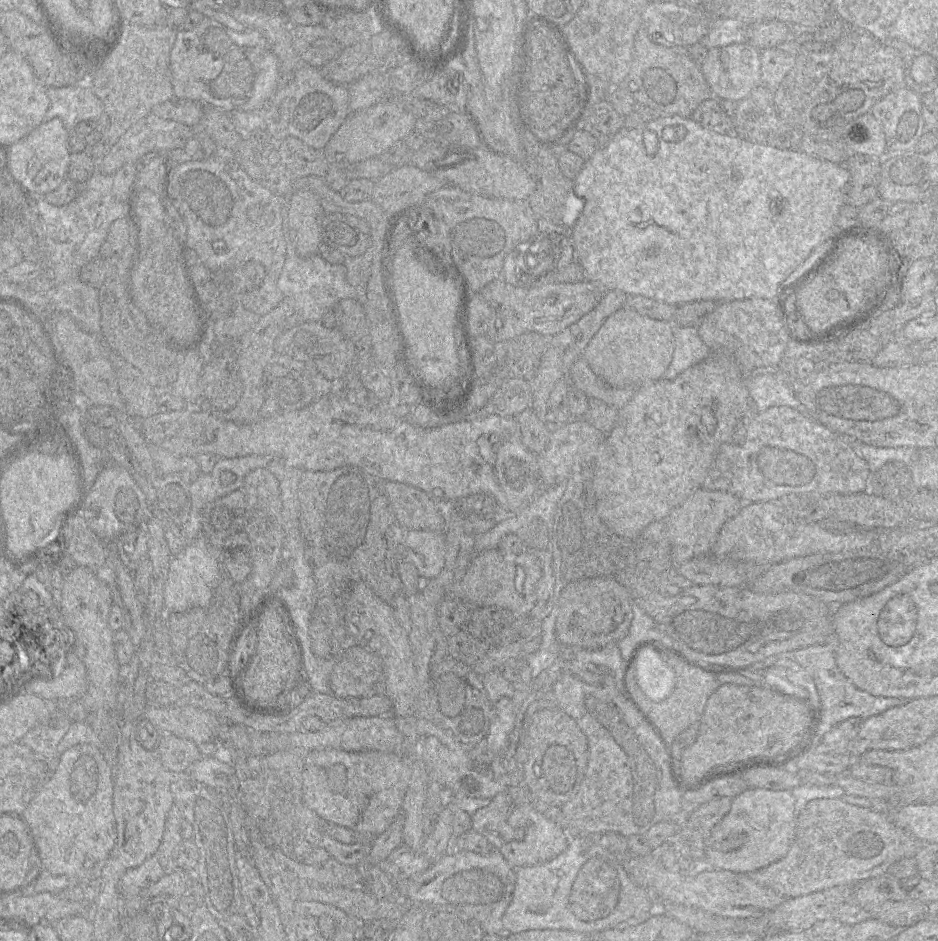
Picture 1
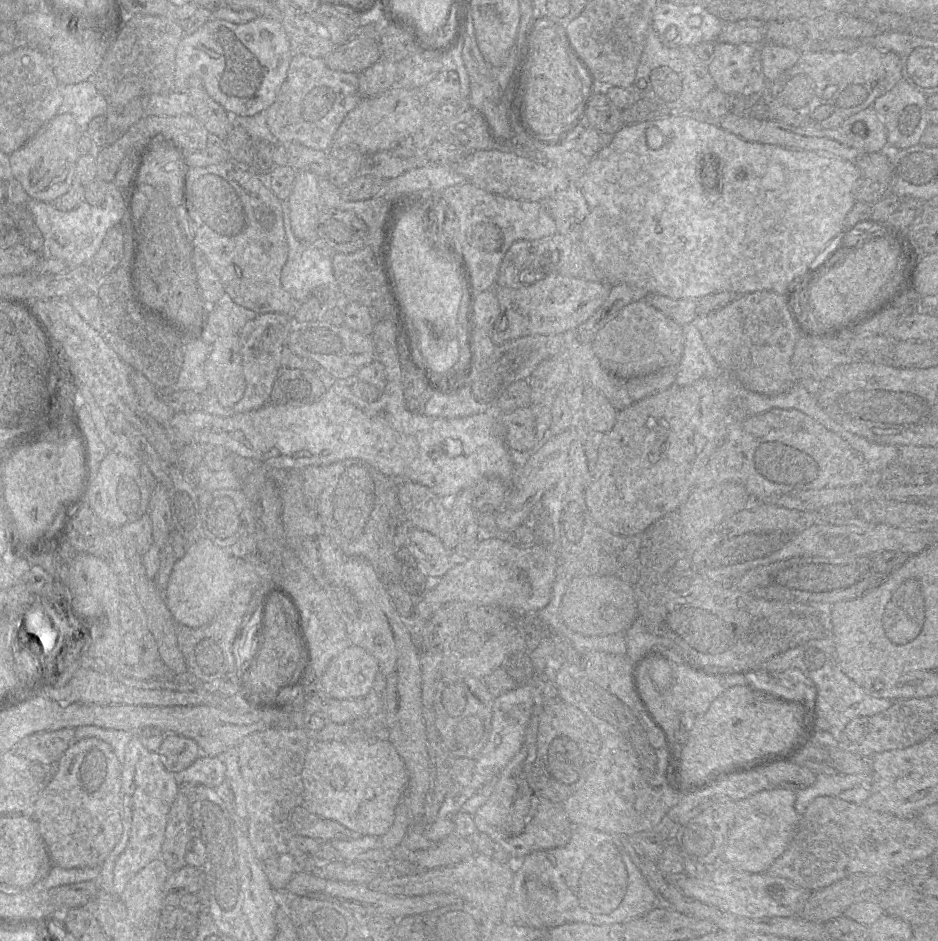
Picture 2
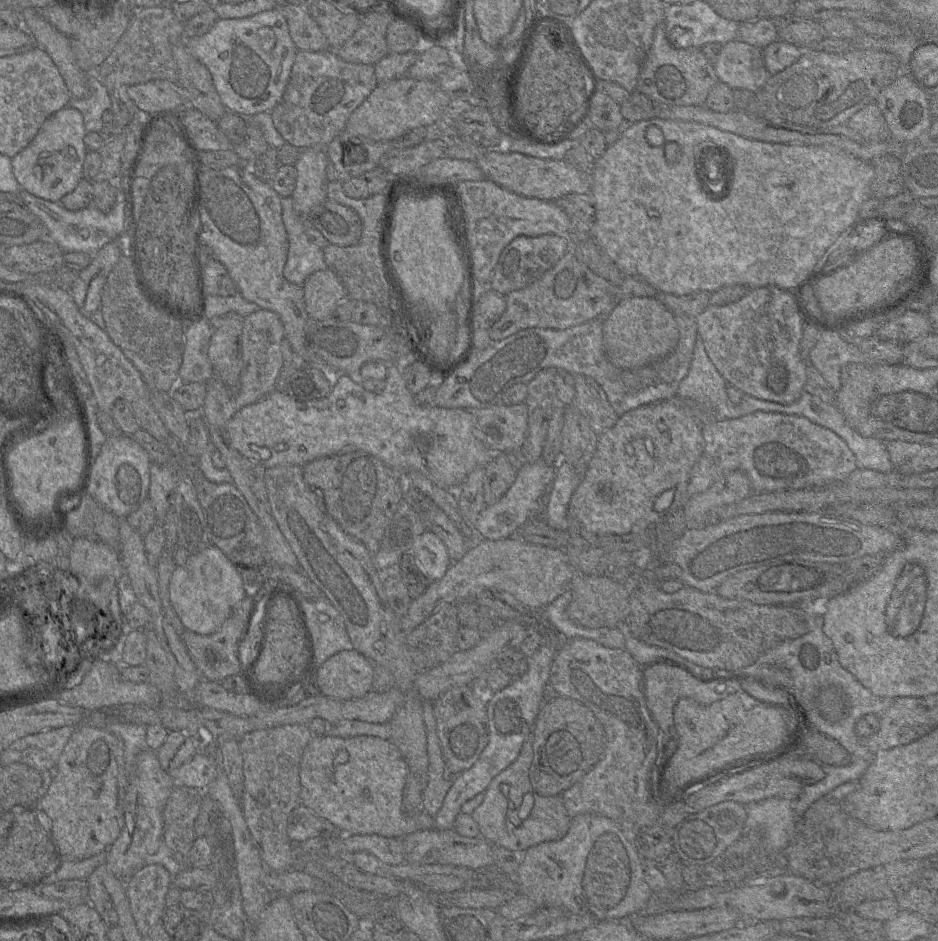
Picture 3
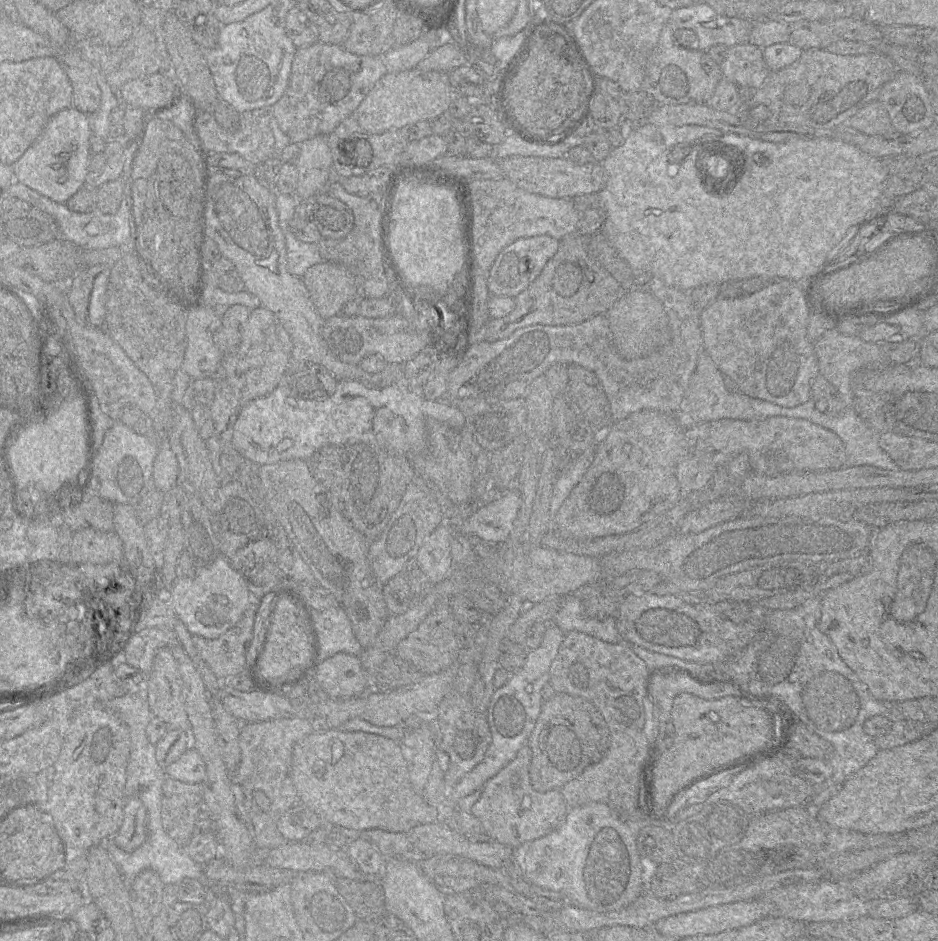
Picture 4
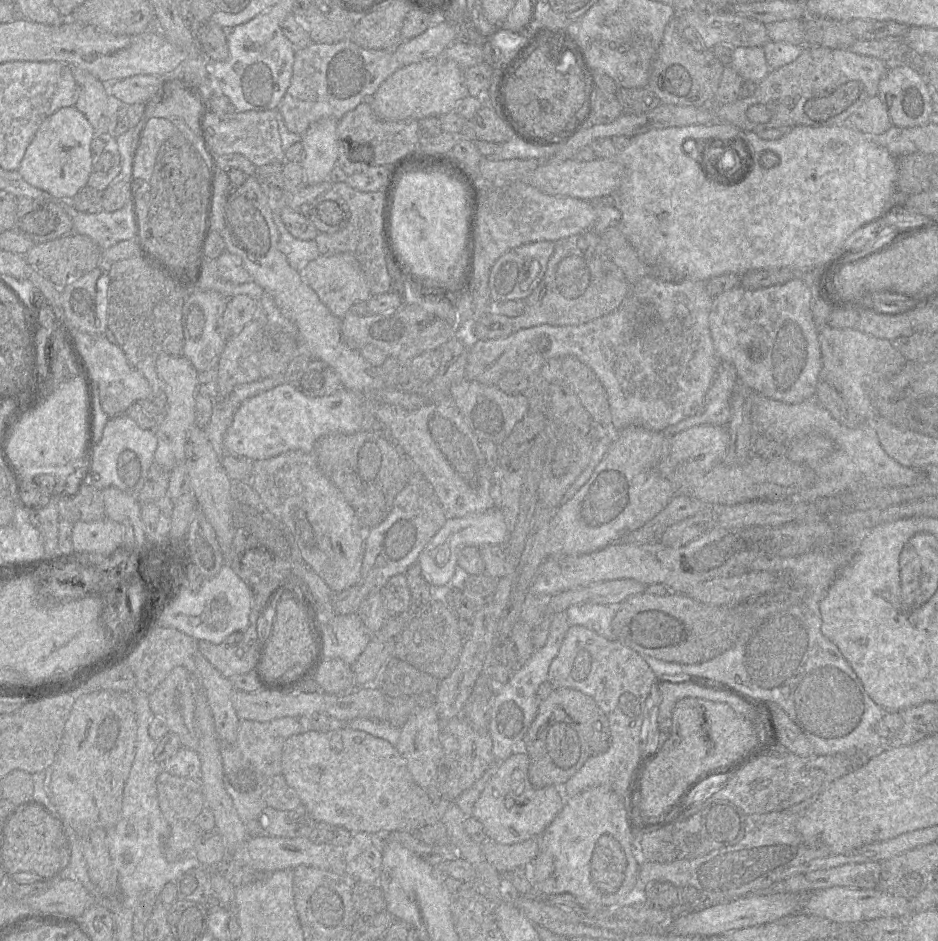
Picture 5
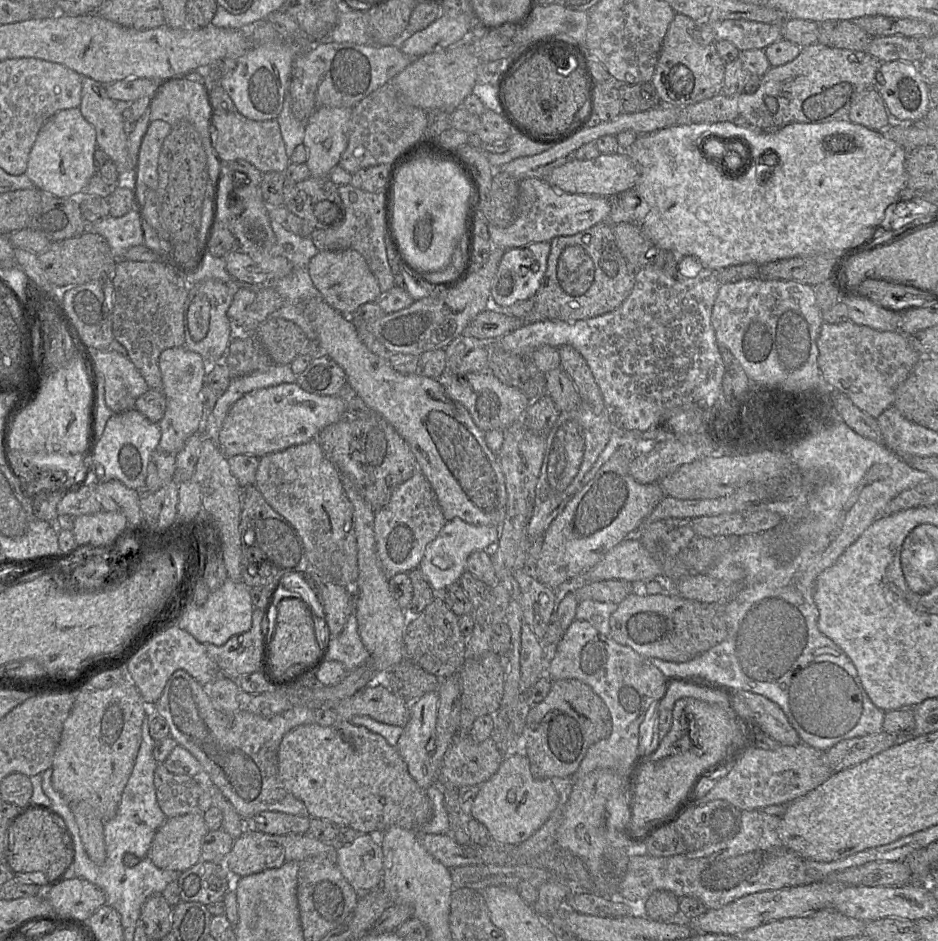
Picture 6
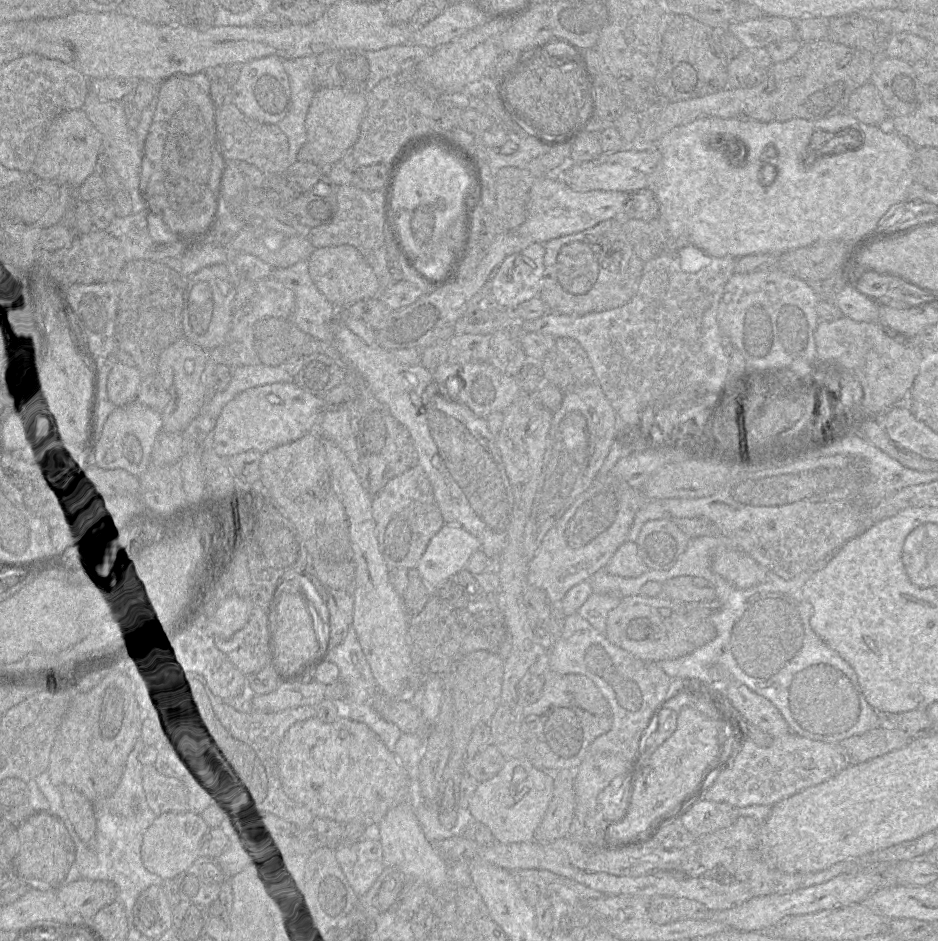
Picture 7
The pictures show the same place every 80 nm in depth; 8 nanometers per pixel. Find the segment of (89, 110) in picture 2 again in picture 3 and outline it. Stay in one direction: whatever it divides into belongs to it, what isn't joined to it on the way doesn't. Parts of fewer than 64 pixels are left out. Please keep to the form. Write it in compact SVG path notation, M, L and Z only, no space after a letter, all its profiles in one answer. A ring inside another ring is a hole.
M87 73L90 96L86 99L71 98L68 106L80 111L87 132L99 132L103 128L101 120L104 111L111 109L112 103L106 87L94 73Z

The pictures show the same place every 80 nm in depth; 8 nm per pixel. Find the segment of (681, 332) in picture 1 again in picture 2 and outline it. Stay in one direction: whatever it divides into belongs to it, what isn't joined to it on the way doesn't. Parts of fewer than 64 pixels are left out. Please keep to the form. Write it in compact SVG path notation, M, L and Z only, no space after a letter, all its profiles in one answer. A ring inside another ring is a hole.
M693 322L682 326L683 353L678 365L675 384L686 386L704 378L715 378L723 370L709 353Z

